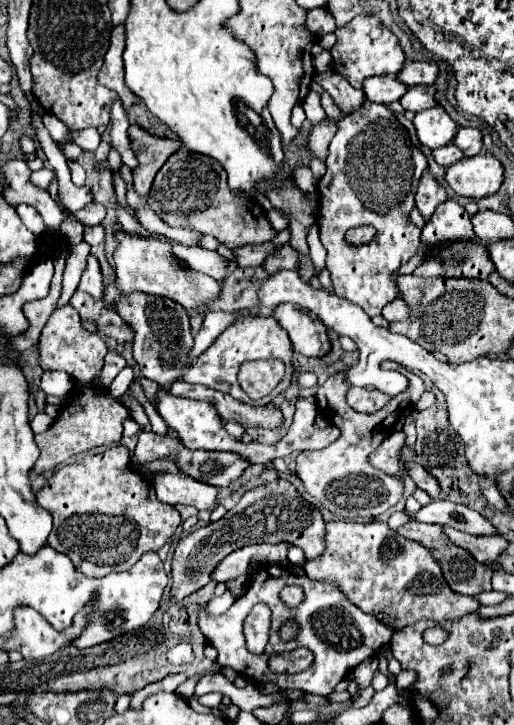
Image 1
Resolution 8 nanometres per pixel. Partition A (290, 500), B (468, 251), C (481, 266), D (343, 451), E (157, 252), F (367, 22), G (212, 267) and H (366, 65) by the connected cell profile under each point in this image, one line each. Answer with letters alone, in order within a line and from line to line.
A
B C
D
E
F H
G

